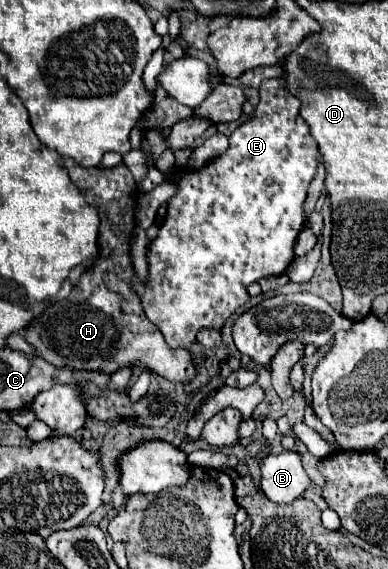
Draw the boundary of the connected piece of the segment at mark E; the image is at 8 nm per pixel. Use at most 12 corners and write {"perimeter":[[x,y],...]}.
{"perimeter":[[285,78],[179,192],[147,318],[175,348],[283,274],[321,160]]}

